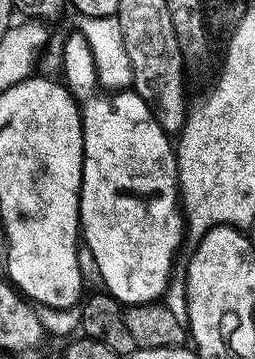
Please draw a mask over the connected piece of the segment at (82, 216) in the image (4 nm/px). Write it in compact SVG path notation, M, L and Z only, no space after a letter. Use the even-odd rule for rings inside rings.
M72 33L66 36L61 60L61 75L65 80L72 96L87 95L78 104L79 125L83 129L83 180L81 181L81 193L79 194L79 226L81 228L81 239L91 250L91 259L95 262L95 267L99 270L99 275L103 278L106 294L111 295L121 305L138 305L140 303L153 303L162 300L163 290L167 287L167 282L171 279L171 270L175 267L175 254L179 251L179 246L185 240L185 216L181 210L181 196L179 193L179 160L176 148L173 146L172 136L161 129L161 125L150 112L149 105L137 95L132 89L116 90L114 93L103 93L107 95L91 95L97 88L94 57L90 53L87 40L80 33Z

